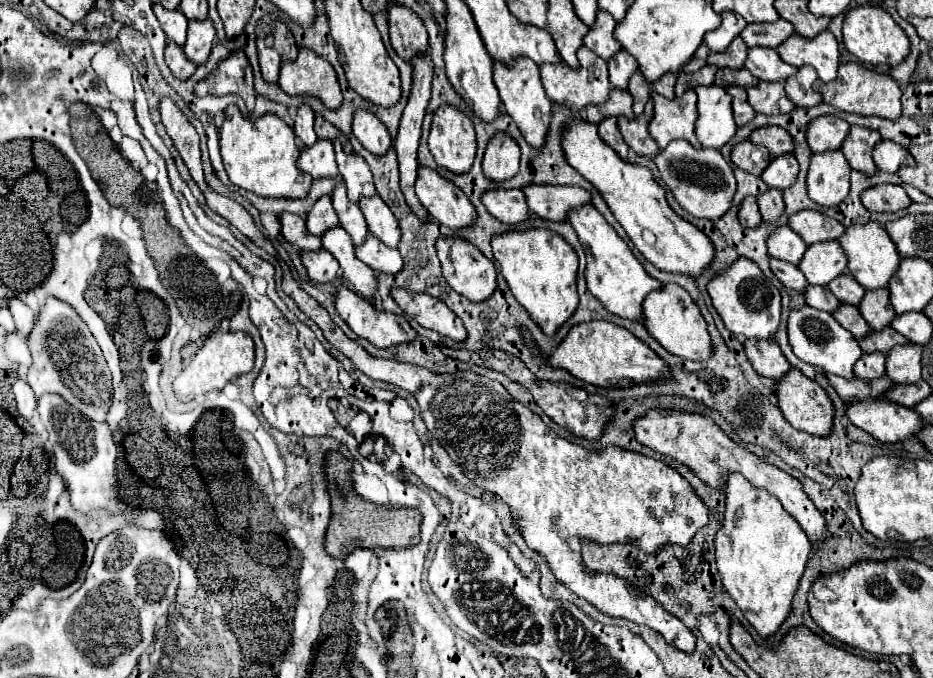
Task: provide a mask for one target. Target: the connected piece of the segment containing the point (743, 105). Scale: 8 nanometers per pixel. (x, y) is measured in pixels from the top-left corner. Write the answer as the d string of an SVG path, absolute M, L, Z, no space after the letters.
M726 87L726 91L732 95L732 109L734 109L734 121L738 125L744 125L748 121L752 121L754 109L748 105L746 101L746 91L742 87Z

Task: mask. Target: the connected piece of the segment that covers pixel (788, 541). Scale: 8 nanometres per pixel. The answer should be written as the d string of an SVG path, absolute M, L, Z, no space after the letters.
M740 473L728 475L724 523L716 533L716 563L724 589L760 637L776 633L788 617L810 549L808 537L776 497L752 487Z

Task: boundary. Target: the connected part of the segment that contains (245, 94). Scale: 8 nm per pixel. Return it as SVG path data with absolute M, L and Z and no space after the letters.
M242 49L232 51L228 59L222 59L204 81L198 81L194 87L198 97L204 95L226 95L238 93L244 101L248 111L254 109L254 83L252 83L252 67Z

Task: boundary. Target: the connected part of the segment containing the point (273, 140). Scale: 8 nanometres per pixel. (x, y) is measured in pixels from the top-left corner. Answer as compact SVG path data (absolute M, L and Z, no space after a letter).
M230 105L220 127L220 155L230 181L260 197L304 197L310 189L312 177L296 167L300 155L296 135L274 113L264 113L256 121L250 121L242 117L236 105Z

